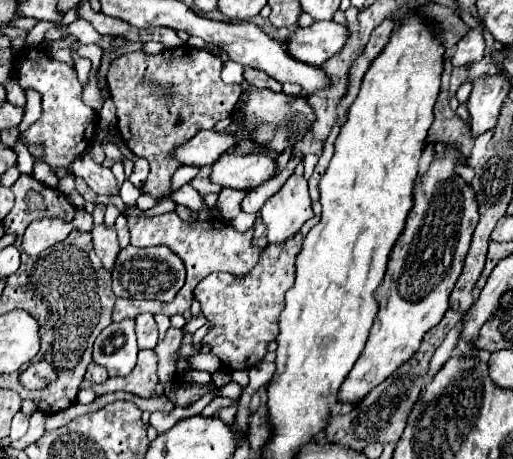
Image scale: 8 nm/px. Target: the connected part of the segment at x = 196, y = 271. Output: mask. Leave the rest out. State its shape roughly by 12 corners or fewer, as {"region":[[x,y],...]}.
{"region":[[128,216],[130,244],[168,246],[186,284],[168,304],[118,298],[112,320],[184,314],[212,272],[248,274],[262,254],[222,220]]}

